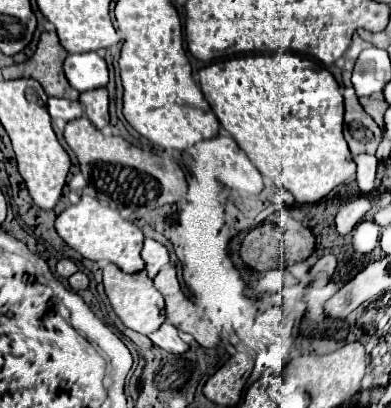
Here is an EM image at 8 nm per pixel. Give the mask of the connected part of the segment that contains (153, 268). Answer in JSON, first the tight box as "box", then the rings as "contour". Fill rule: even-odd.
{"box":[141,238,169,278],"contour":[[[151,238],[145,240],[143,244],[143,252],[141,252],[141,258],[145,260],[145,270],[149,274],[149,278],[155,278],[155,274],[159,272],[161,266],[169,264],[169,254],[167,254],[167,248]]]}

